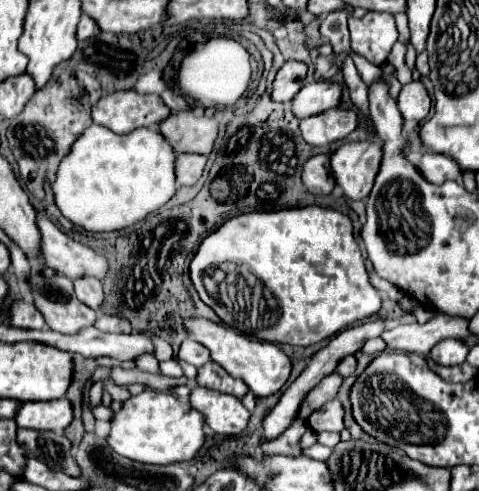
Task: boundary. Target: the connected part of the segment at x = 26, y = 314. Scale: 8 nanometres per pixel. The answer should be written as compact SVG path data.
M24 301L12 307L12 325L20 329L46 329L44 315L36 309L36 305Z

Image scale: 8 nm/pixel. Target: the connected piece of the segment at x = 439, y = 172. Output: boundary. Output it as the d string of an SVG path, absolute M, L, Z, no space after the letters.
M434 151L424 153L424 157L418 161L418 169L424 173L424 177L428 177L428 181L436 185L444 183L446 179L460 179L462 175L460 165L450 155Z

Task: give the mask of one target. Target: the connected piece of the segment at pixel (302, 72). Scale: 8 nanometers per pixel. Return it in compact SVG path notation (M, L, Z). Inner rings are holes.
M286 61L272 83L272 101L274 103L288 103L302 87L306 77L306 65L300 61Z

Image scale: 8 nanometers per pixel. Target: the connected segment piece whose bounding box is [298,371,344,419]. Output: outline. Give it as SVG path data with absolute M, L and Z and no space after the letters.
M338 371L326 375L326 377L308 393L308 397L304 399L304 403L302 403L302 407L300 407L300 415L298 415L298 417L306 419L312 411L316 411L318 407L322 407L324 403L336 399L342 381L344 381L344 377L342 377Z

